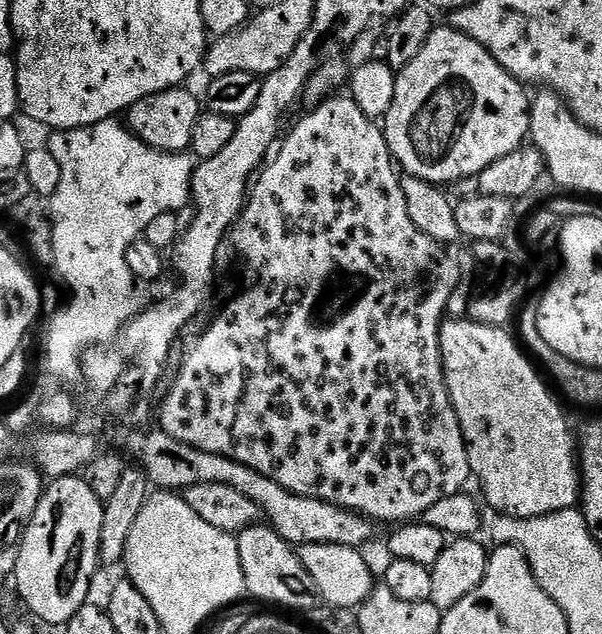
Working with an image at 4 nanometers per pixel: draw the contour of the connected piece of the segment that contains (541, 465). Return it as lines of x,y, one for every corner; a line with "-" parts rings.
468,317
452,318
441,325
441,359
445,369
445,383
465,437
469,473
476,481
477,478
481,481
481,490
485,493
484,505
488,509
490,506
497,514
506,514
512,518
534,518
574,509
581,501
579,442
575,434
573,438
569,431
569,422
560,404
541,383
537,375
538,367
527,357
518,339
508,334
508,329
480,326

